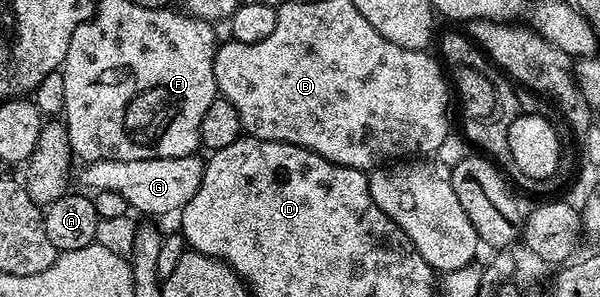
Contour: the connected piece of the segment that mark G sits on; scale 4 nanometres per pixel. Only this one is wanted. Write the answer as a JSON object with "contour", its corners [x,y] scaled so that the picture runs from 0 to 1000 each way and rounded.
{"contour":[[[323,519],[307,525],[305,532],[252,532],[250,539],[158,539],[140,556],[142,566],[142,620],[157,650],[163,646],[197,646],[210,680],[217,704],[243,714],[243,731],[262,734],[255,727],[275,727],[280,714],[288,721],[300,717],[303,700],[312,694],[312,680],[318,680],[318,667],[325,667],[325,640],[332,640],[332,626],[338,613],[338,586],[342,582],[342,539],[333,522]]]}

